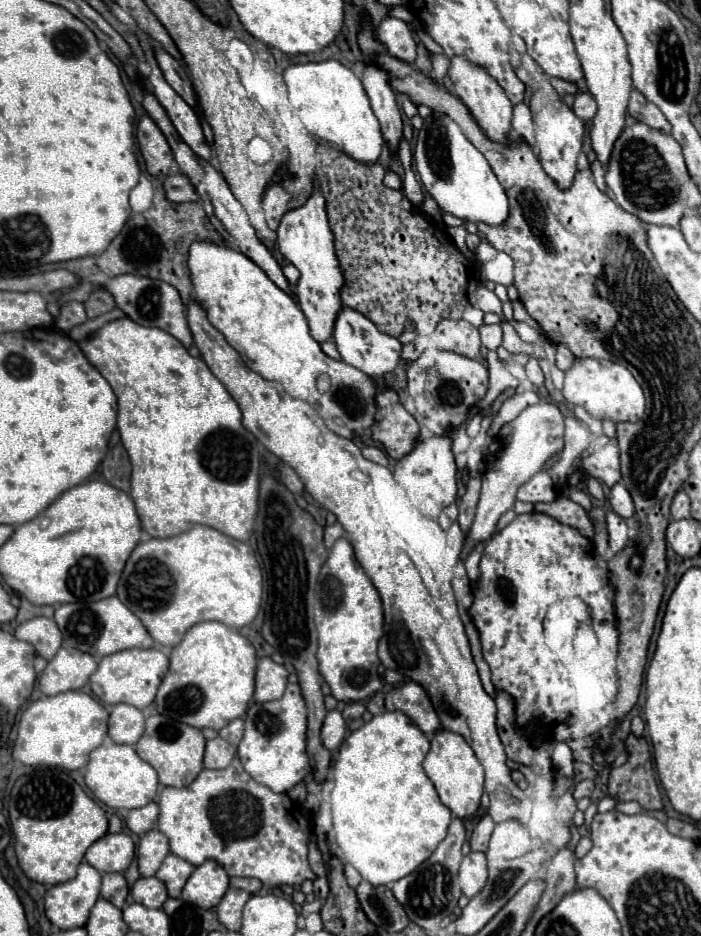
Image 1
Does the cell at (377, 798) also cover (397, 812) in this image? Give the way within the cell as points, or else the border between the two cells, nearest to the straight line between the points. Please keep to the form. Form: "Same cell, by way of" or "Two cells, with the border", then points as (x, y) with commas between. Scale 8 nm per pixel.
Same cell, by way of (392, 801)

